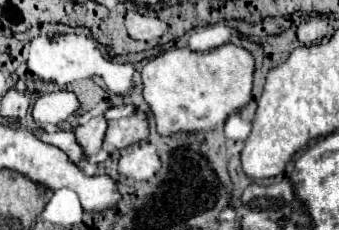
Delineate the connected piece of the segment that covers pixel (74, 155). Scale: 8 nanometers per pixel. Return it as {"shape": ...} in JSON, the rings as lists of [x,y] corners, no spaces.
{"shape":[[[42,130],[38,136],[40,136],[44,142],[48,142],[48,144],[52,144],[52,146],[58,146],[62,152],[66,152],[68,158],[70,158],[74,164],[78,164],[78,162],[82,160],[82,148],[78,146],[78,142],[76,142],[76,138],[74,138],[72,132],[56,130],[56,132],[48,134],[48,132]]]}

